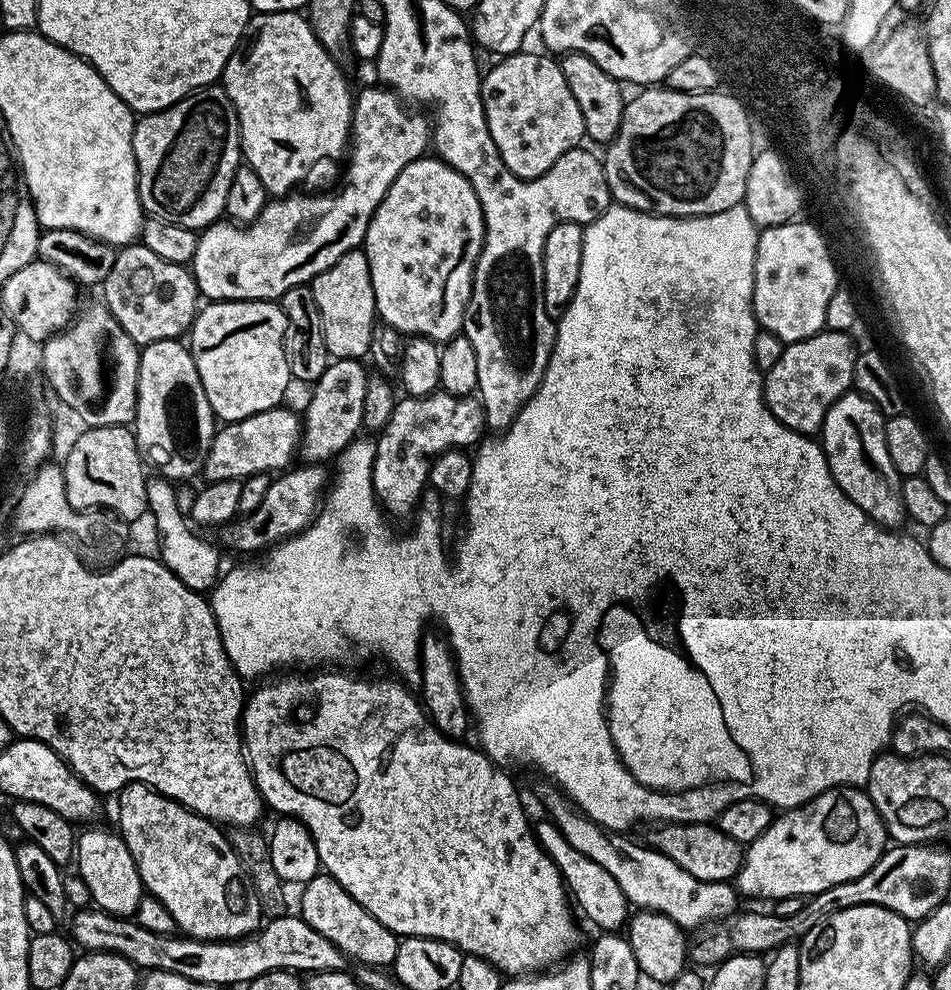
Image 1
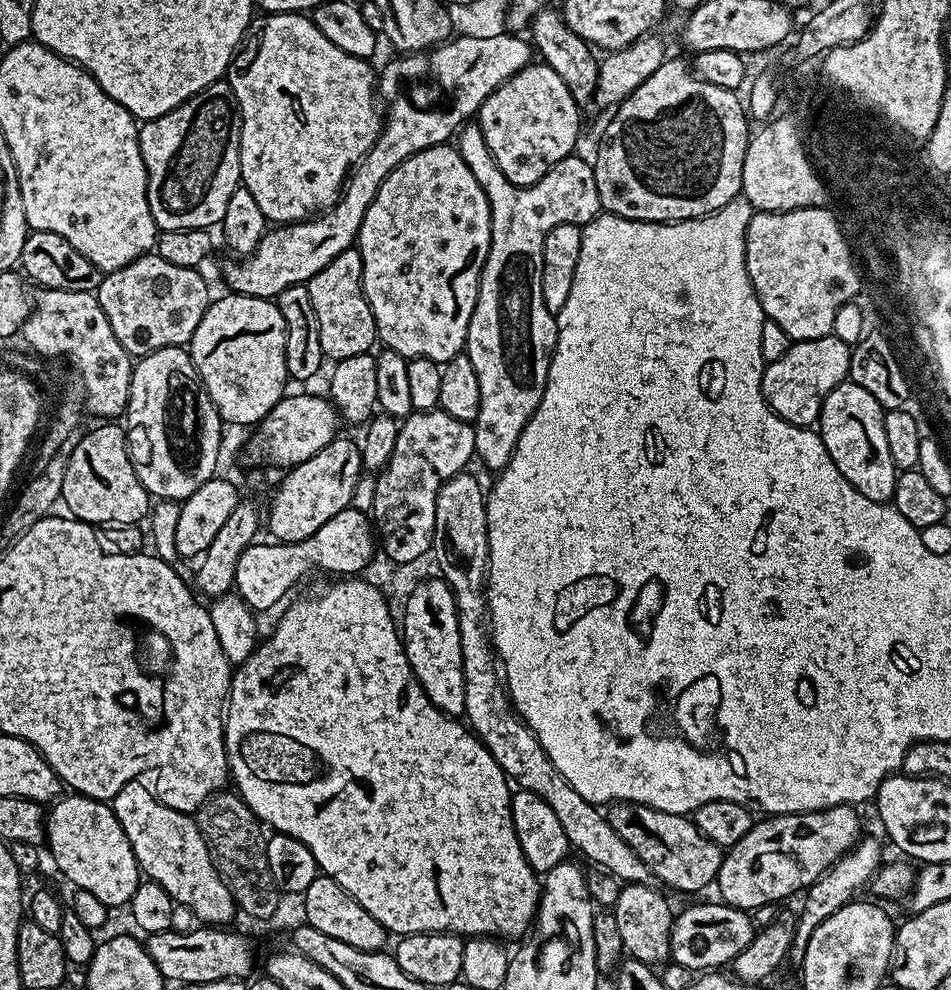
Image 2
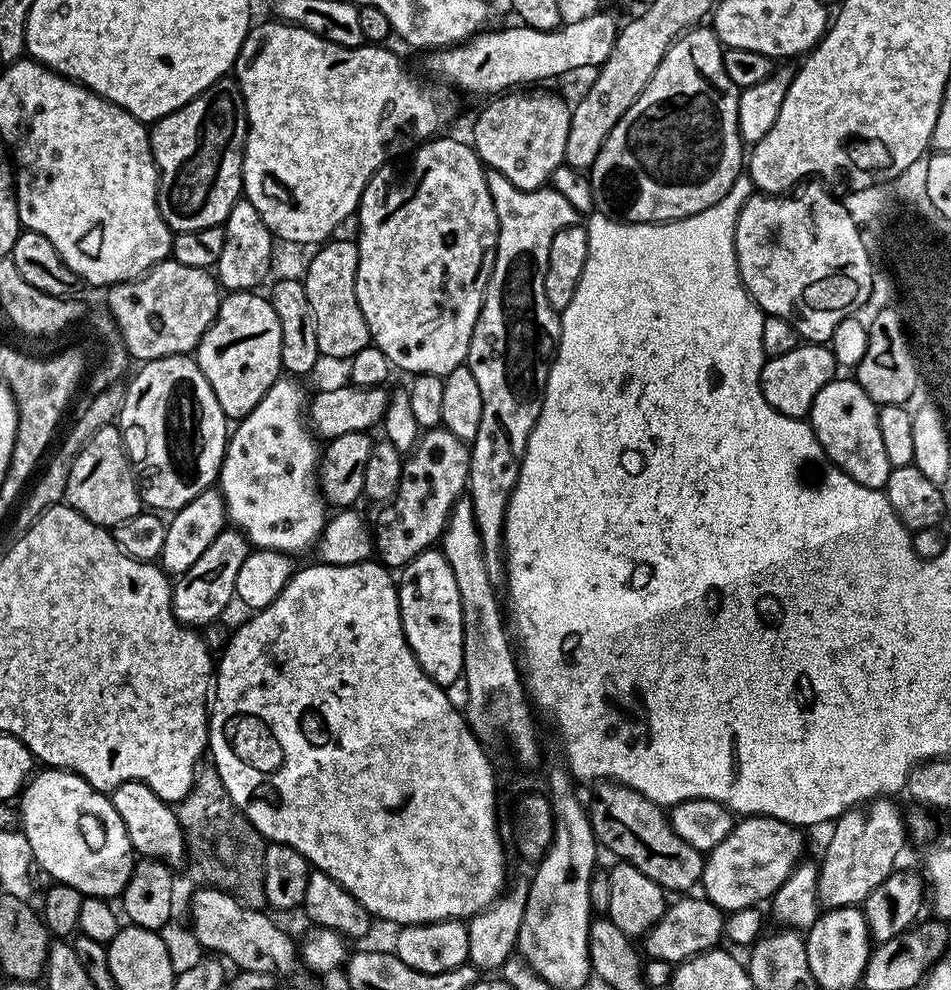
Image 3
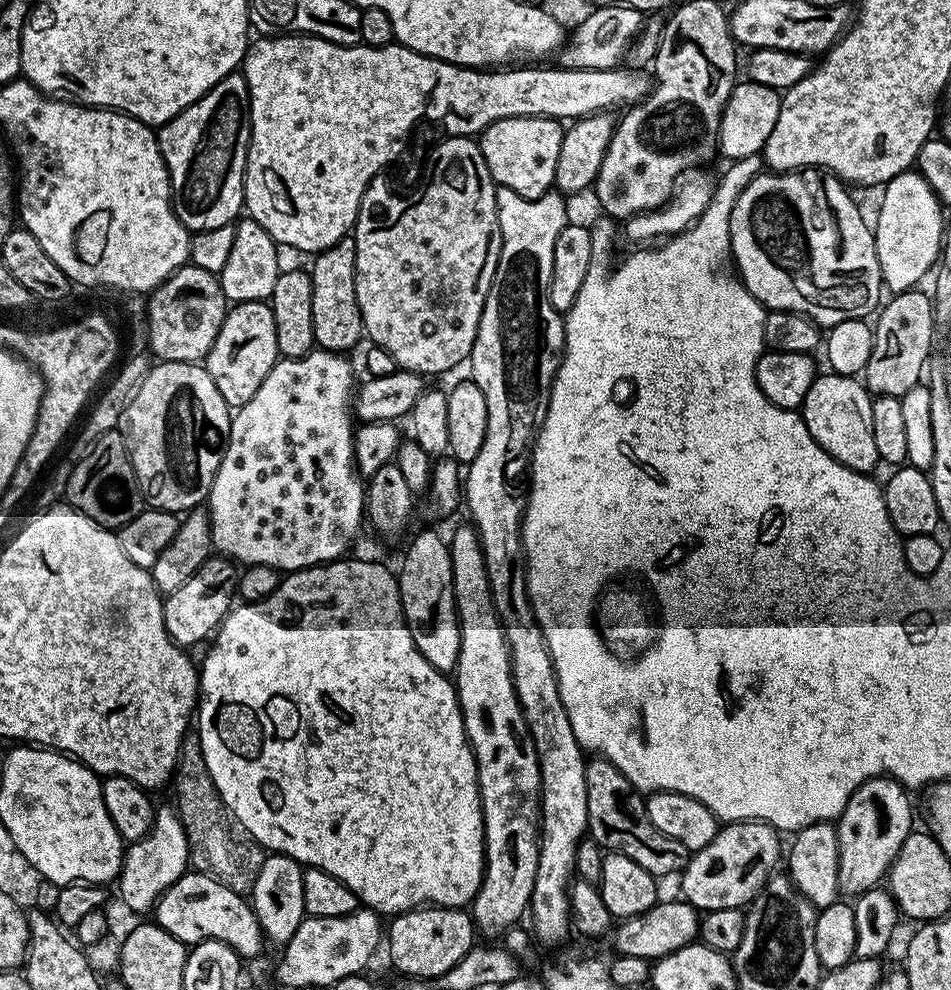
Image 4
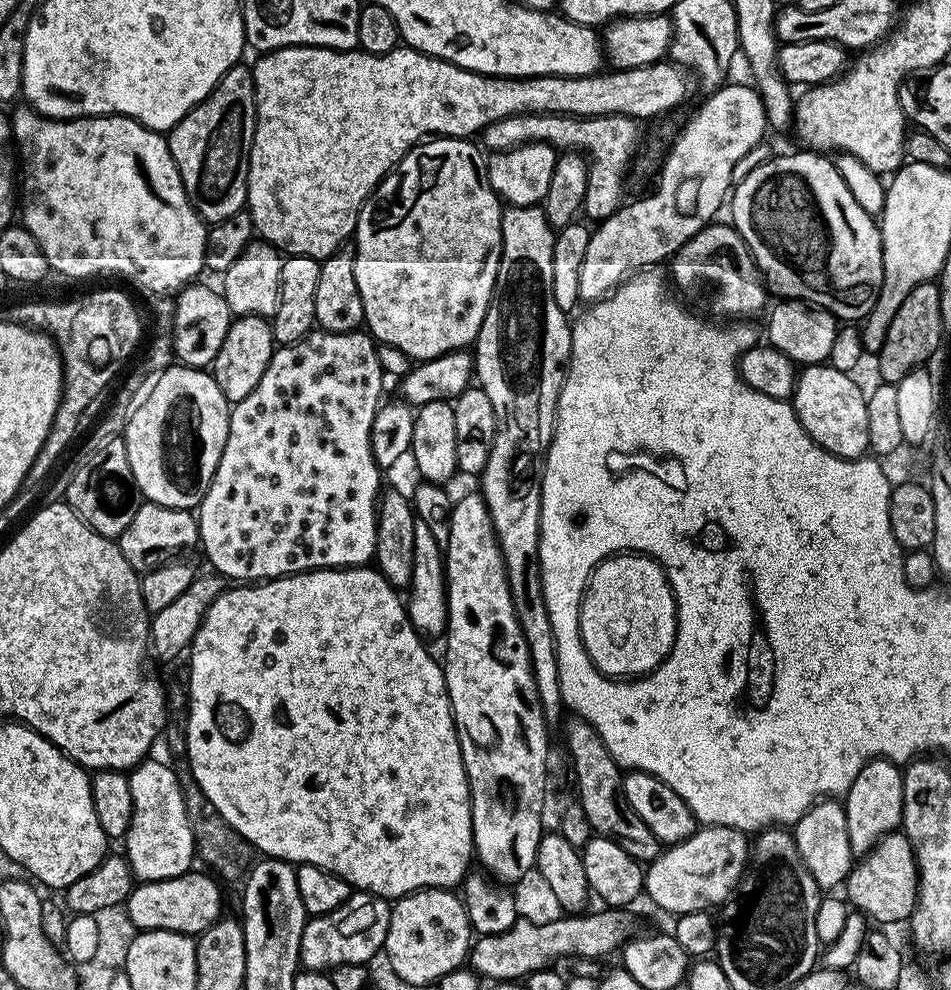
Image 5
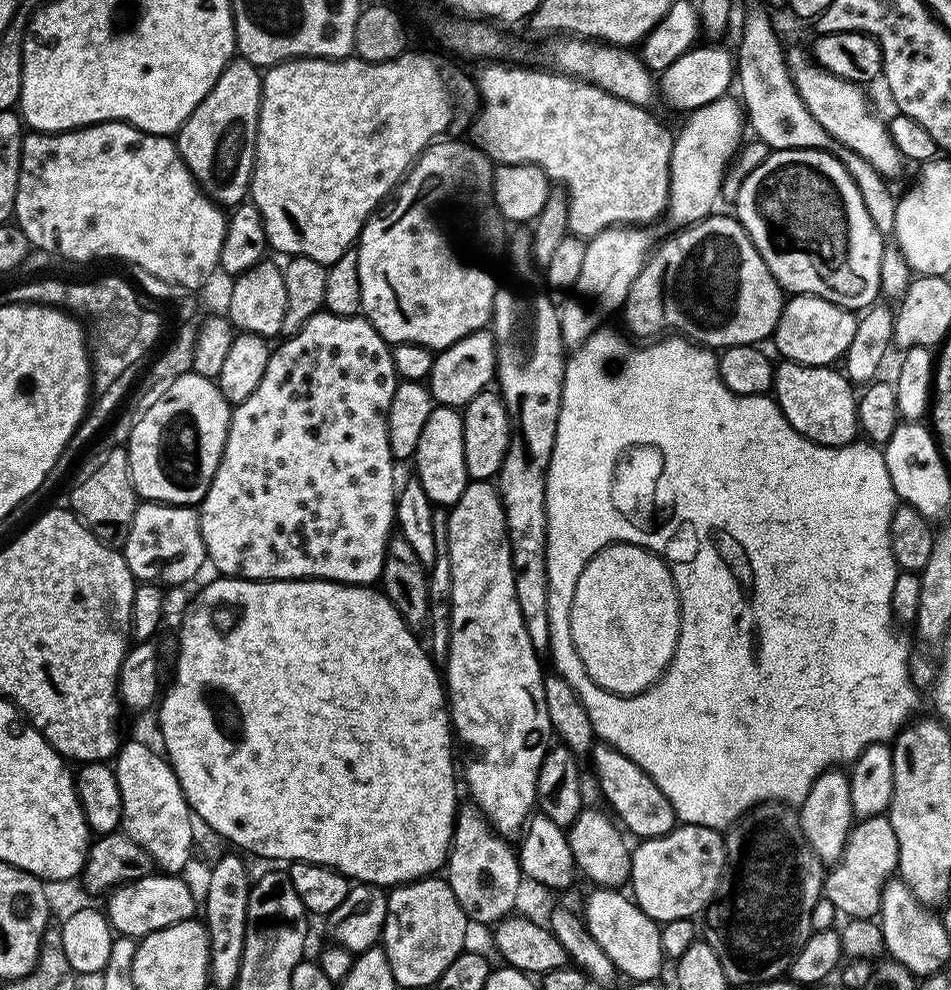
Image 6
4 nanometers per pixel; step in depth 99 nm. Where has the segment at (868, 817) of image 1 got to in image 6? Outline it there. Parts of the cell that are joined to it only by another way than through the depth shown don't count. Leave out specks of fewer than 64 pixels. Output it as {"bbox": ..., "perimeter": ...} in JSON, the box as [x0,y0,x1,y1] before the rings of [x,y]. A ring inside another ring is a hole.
{"bbox":[631,823,728,926],"perimeter":[[[681,823],[664,836],[641,839],[632,848],[631,895],[651,920],[663,926],[675,919],[699,917],[716,897],[728,859],[724,836],[715,828]]]}

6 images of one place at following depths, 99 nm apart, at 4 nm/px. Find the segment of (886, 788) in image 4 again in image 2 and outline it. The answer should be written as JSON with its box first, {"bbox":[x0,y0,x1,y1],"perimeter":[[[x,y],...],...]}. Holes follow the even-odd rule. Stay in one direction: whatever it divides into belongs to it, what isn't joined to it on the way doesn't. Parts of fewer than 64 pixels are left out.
{"bbox":[788,836,882,961],"perimeter":[[[867,836],[857,840],[856,847],[847,856],[831,864],[803,893],[804,909],[799,909],[796,918],[794,942],[788,951],[789,961],[803,961],[804,951],[810,942],[810,934],[814,934],[814,930],[818,930],[818,926],[822,922],[826,922],[826,918],[830,918],[830,914],[842,910],[842,906],[853,903],[854,897],[857,895],[855,892],[859,888],[867,889],[871,885],[872,875],[880,868],[882,857],[880,857],[879,842],[874,837]]]}

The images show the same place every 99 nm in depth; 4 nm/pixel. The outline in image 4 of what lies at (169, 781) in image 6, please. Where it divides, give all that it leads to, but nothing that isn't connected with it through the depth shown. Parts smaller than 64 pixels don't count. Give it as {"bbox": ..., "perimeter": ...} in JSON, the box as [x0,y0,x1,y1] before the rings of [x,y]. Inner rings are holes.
{"bbox":[118,807,190,914],"perimeter":[[[157,807],[148,832],[141,840],[131,841],[124,849],[124,865],[120,867],[118,877],[118,885],[120,884],[118,899],[139,914],[151,913],[156,903],[162,898],[162,894],[170,890],[170,886],[174,886],[174,882],[178,882],[178,878],[182,878],[190,868],[187,836],[184,833],[183,824],[177,813],[171,807],[168,808]]]}

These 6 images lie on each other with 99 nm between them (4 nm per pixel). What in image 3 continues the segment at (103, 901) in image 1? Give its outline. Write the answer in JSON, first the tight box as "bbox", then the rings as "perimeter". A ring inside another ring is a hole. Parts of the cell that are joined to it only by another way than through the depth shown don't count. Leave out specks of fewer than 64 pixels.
{"bbox":[18,767,134,897],"perimeter":[[[49,767],[40,771],[29,779],[18,797],[18,824],[26,842],[30,842],[33,861],[40,864],[42,870],[50,874],[56,883],[74,886],[74,890],[84,896],[119,897],[130,882],[134,853],[130,834],[126,834],[126,826],[122,818],[118,818],[118,810],[114,810],[111,799],[105,793],[90,786],[90,782],[86,782],[76,772]]]}

